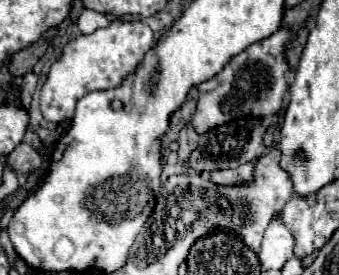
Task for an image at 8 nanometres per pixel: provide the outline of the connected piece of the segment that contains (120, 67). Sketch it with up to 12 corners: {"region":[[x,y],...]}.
{"region":[[142,20],[70,40],[42,84],[48,122],[118,88],[154,46]]}

